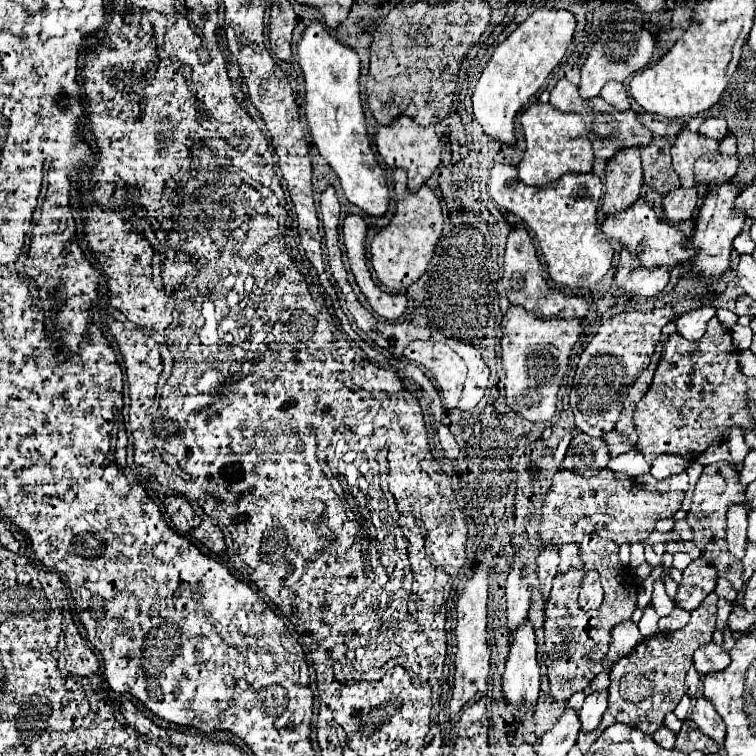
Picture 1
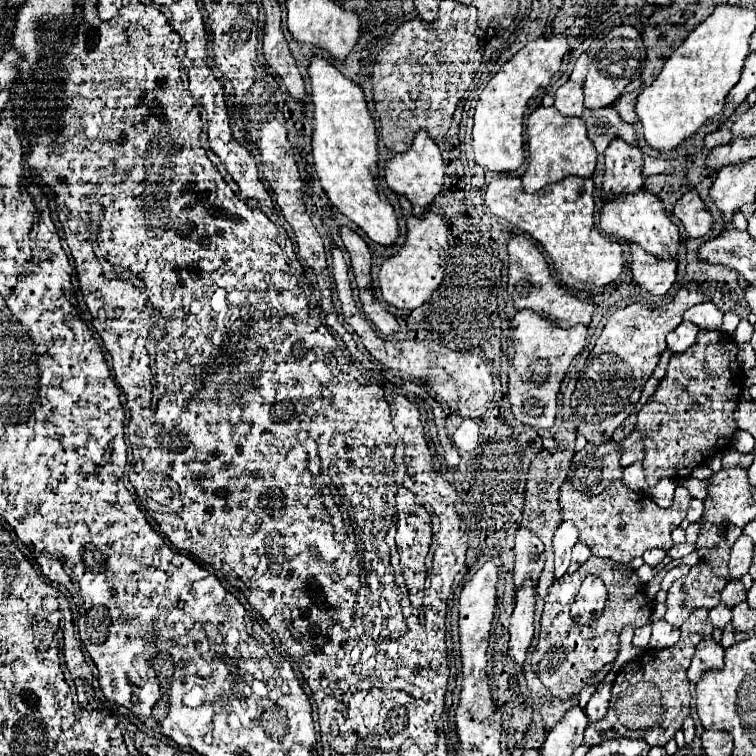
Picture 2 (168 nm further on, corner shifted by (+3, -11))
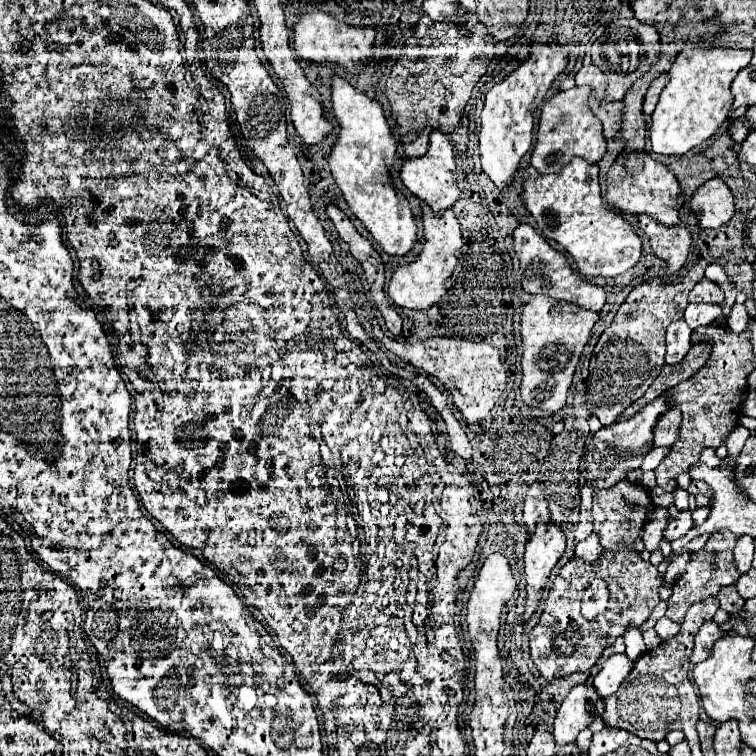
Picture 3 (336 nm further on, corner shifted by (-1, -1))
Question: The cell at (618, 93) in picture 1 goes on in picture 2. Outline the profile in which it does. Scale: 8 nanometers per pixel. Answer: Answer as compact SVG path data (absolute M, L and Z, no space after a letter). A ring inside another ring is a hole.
M633 91L633 93L627 93L627 95L619 97L617 103L613 105L625 123L631 123L631 125L633 125L633 123L639 121L639 119L637 119L637 113L635 113L637 97L639 97L639 91Z

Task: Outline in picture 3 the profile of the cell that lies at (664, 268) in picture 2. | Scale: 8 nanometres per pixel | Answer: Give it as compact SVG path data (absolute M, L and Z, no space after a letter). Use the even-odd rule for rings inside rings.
M639 217L639 229L649 239L653 255L665 261L671 273L677 273L683 267L691 245L691 235L687 227L683 225L667 227L667 225L659 225L649 217Z

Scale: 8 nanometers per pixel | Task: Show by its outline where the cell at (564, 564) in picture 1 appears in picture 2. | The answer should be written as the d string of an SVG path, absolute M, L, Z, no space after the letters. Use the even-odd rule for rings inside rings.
M577 543L575 545L575 549L573 549L573 561L571 561L571 567L569 567L569 573L573 573L573 571L577 571L587 559L591 557L591 549L587 547L587 545L583 545L583 543Z

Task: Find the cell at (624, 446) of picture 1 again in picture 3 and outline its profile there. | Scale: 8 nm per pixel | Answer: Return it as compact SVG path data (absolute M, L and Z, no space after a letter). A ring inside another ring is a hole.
M669 409L665 415L657 419L653 429L653 447L671 447L677 441L677 429L681 423L681 411Z

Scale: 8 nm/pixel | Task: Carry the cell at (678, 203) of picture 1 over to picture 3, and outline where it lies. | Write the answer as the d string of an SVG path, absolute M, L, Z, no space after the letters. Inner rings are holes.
M721 179L703 183L689 199L689 207L695 213L701 229L717 229L725 225L735 213L733 193Z

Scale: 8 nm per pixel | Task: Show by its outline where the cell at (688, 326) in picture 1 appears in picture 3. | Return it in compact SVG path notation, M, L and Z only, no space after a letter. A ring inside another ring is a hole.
M679 319L667 327L667 357L669 365L679 363L691 349L691 327L685 319Z

